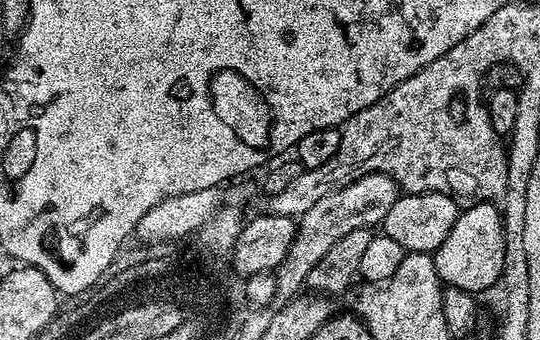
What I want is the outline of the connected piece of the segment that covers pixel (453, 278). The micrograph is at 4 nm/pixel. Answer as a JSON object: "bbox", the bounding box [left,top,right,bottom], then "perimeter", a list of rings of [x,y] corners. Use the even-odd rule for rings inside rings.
{"bbox":[440,203,505,295],"perimeter":[[[474,203],[459,212],[456,223],[440,250],[440,276],[446,285],[481,295],[485,289],[490,289],[493,285],[495,288],[501,282],[505,255],[505,227],[502,225],[502,217],[503,210],[494,203]]]}

